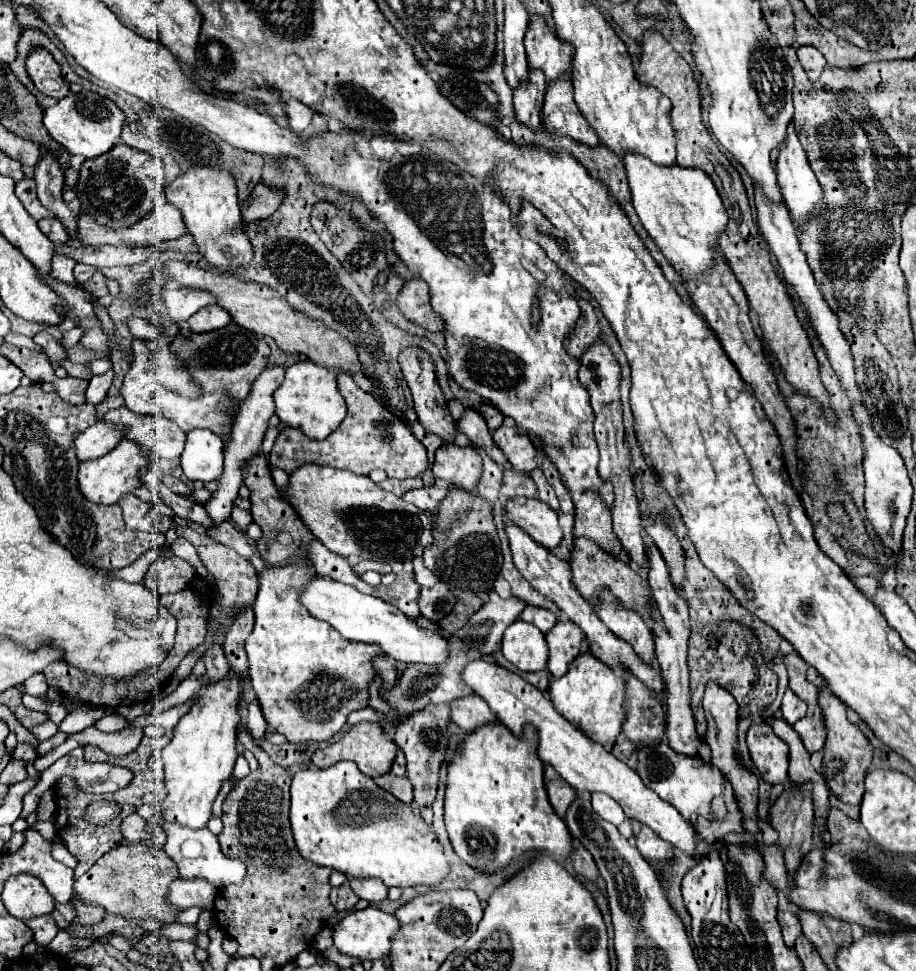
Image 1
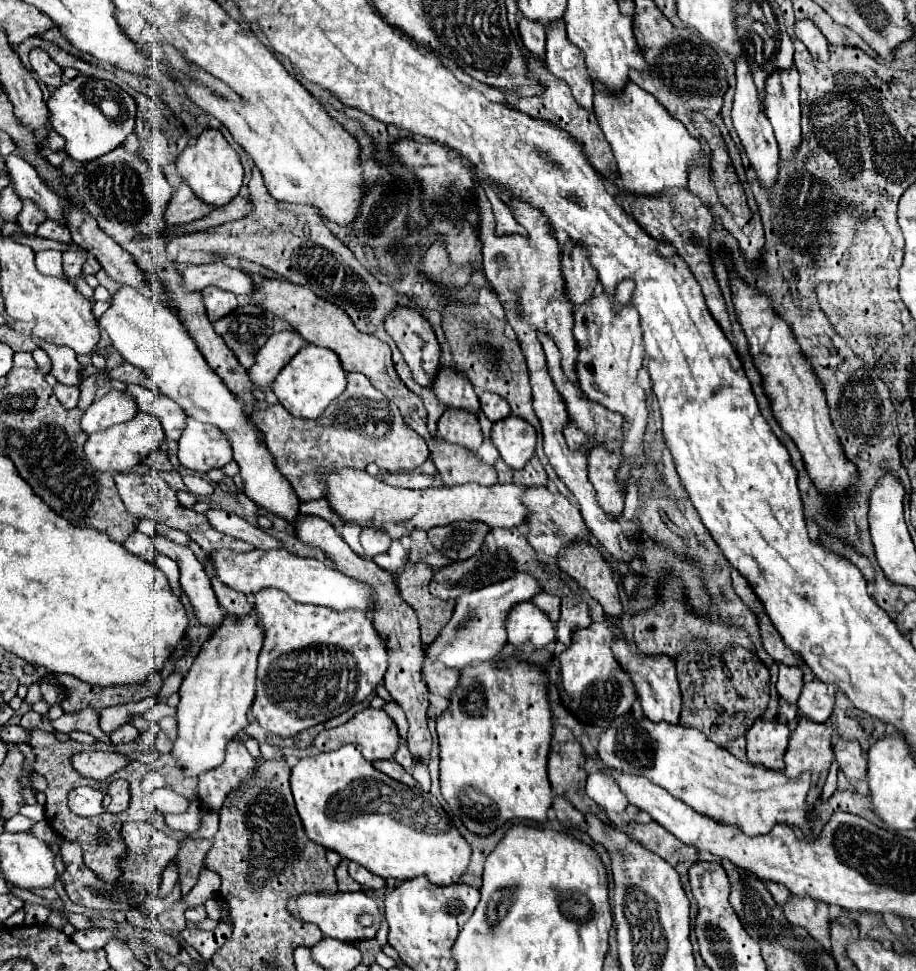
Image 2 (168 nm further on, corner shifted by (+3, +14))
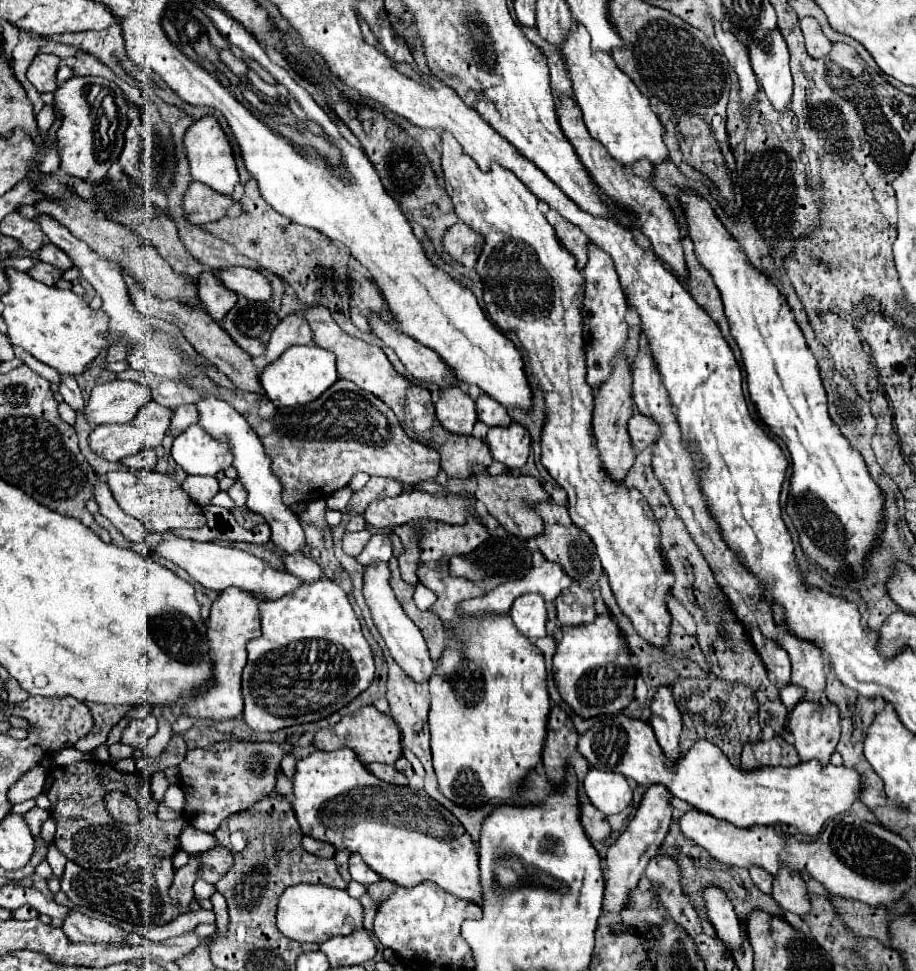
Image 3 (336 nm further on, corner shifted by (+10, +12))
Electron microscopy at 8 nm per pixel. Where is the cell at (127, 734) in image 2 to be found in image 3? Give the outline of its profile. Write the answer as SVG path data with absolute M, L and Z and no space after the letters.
M116 742L116 744L112 744L112 746L108 748L108 752L110 752L112 762L114 762L114 760L118 760L118 758L128 758L128 756L132 756L134 748L132 748L132 746L126 746L126 744L122 744L122 742Z

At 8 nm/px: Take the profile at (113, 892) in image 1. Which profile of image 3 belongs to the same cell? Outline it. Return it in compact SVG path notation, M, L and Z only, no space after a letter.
M214 846L206 852L200 852L200 872L198 878L216 884L216 880L220 880L224 876L224 872L228 872L228 868L232 866L232 852L228 852L222 846Z

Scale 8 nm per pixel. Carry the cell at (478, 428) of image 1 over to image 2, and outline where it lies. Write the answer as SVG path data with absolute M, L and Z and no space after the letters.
M439 368L439 374L435 376L435 386L433 392L437 394L437 398L451 408L465 408L471 412L481 412L479 410L479 398L473 392L473 386L469 382L469 378L465 374L459 374L457 370Z

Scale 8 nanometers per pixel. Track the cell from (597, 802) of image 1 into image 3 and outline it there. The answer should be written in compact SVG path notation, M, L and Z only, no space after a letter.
M590 768L584 778L584 792L602 814L620 814L632 802L632 786L618 772Z

